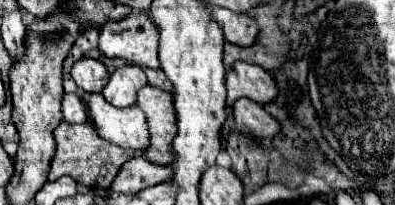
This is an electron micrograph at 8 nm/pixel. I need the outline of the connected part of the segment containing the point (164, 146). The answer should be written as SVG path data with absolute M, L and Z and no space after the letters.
M145 86L139 90L137 106L145 112L151 132L151 146L145 152L145 158L153 164L171 164L171 146L177 136L173 94L155 86Z

